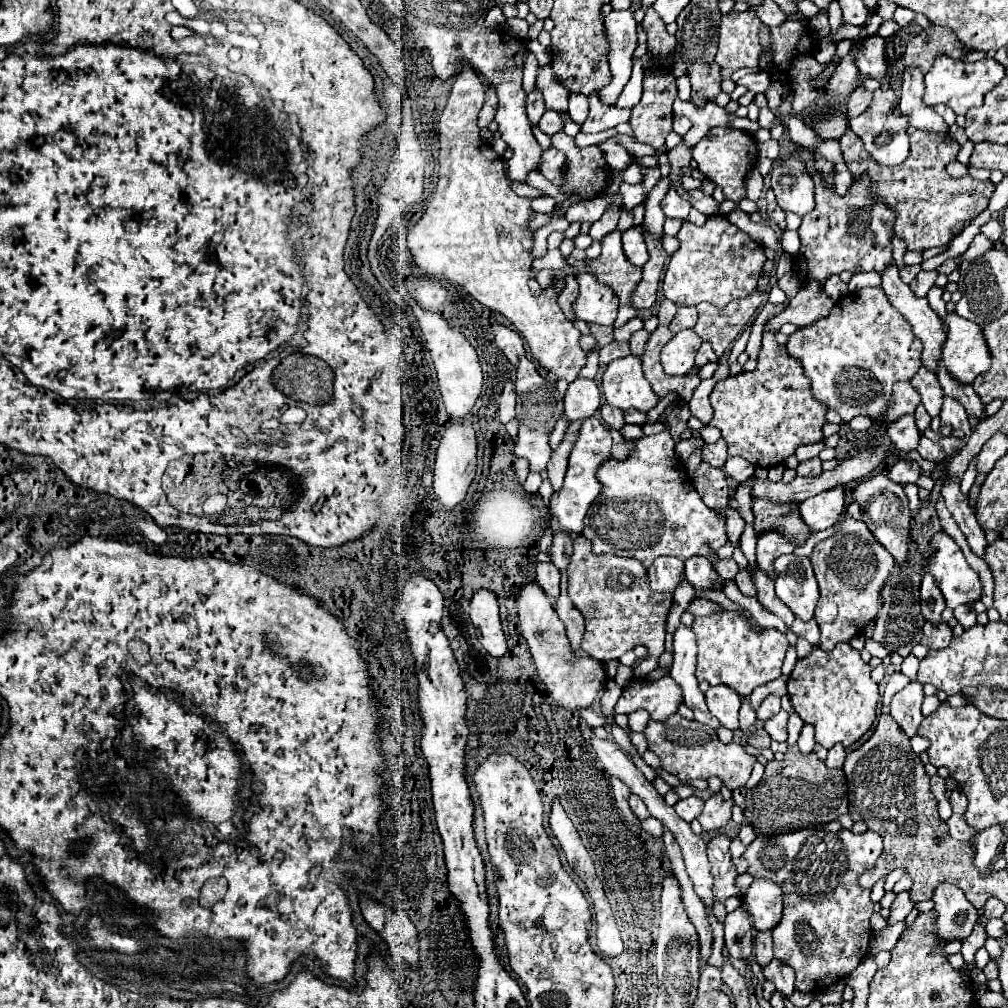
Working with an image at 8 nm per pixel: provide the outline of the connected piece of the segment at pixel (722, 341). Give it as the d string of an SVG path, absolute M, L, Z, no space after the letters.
M758 288L740 300L732 300L724 308L710 306L708 302L702 302L698 306L698 322L694 326L694 332L712 344L714 352L718 356L724 354L724 350L738 338L738 334L744 330L746 324L756 316L758 308L766 300L766 294Z

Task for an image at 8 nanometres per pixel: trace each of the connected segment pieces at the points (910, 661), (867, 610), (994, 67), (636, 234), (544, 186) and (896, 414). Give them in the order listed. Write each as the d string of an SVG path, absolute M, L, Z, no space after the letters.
M906 656L904 662L902 662L902 674L906 674L910 680L916 680L918 676L918 666L920 666L920 660L916 656Z
M844 512L838 524L840 530L818 542L810 556L820 586L820 600L814 618L820 626L818 646L824 652L830 652L838 642L848 642L876 618L882 608L882 588L896 564L894 556L872 536L862 520L856 520Z
M936 56L932 68L924 74L924 84L926 84L926 94L924 94L924 102L928 106L934 104L946 104L950 106L956 114L966 114L968 108L972 106L982 106L984 94L990 92L994 86L998 86L998 82L1004 78L1004 68L994 60L994 58L984 58L978 62L962 62L962 60L954 60L950 56Z
M632 226L632 228L624 230L622 232L622 244L626 250L626 258L630 258L630 262L634 262L634 266L642 268L648 260L648 250L646 250L642 226Z
M533 171L529 173L527 177L527 184L529 186L535 187L552 196L556 202L562 202L570 194L564 194L560 188L554 186L549 180L547 180L540 171Z
M906 380L906 382L896 382L894 384L894 400L888 406L886 414L882 414L884 422L894 422L904 414L912 414L916 410L916 406L920 404L920 394L918 390Z

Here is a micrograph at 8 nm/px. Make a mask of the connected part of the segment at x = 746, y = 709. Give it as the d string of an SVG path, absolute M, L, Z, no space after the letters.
M744 700L740 708L740 730L748 730L756 722L756 712L750 708L750 704Z

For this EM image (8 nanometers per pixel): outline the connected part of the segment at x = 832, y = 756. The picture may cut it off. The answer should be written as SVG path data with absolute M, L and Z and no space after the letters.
M836 744L828 750L828 756L826 756L826 766L828 768L842 768L844 764L844 756L846 756L846 748L842 744Z

